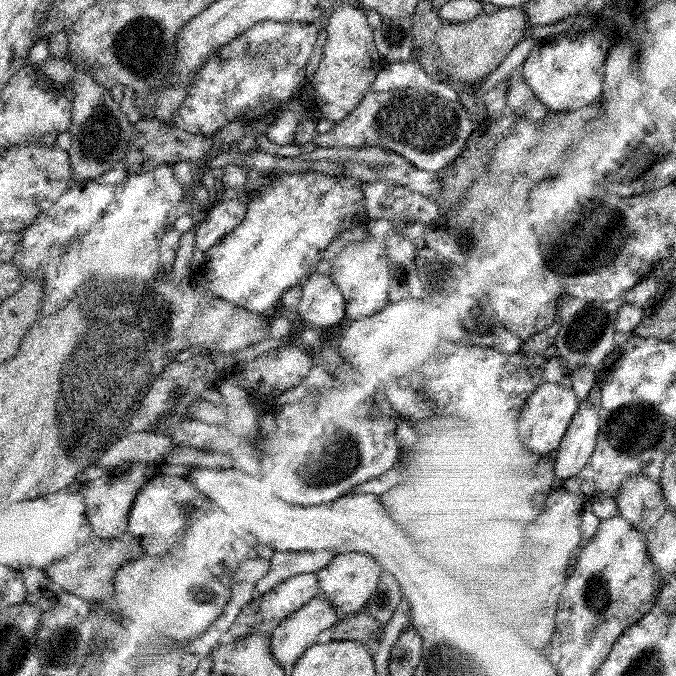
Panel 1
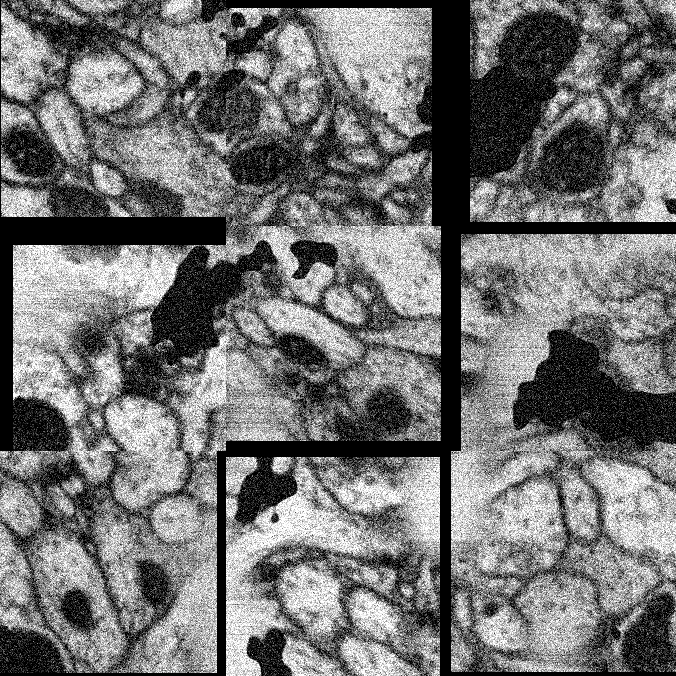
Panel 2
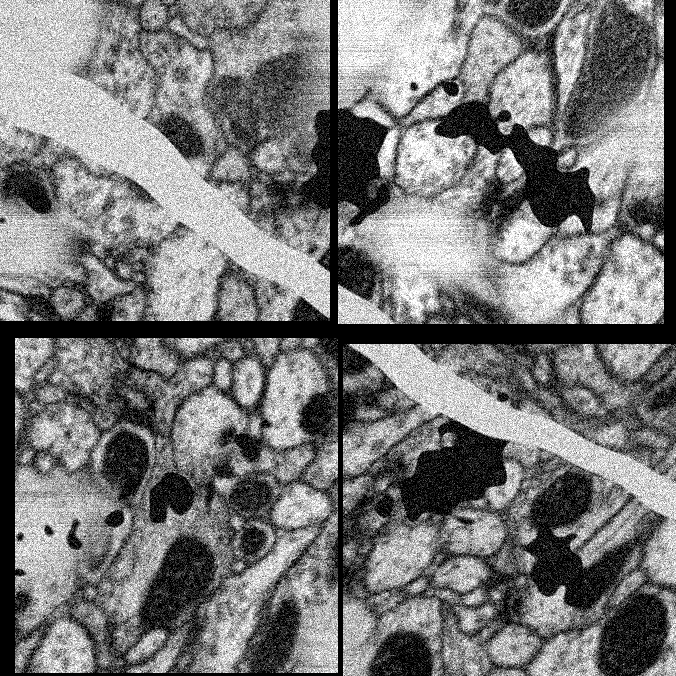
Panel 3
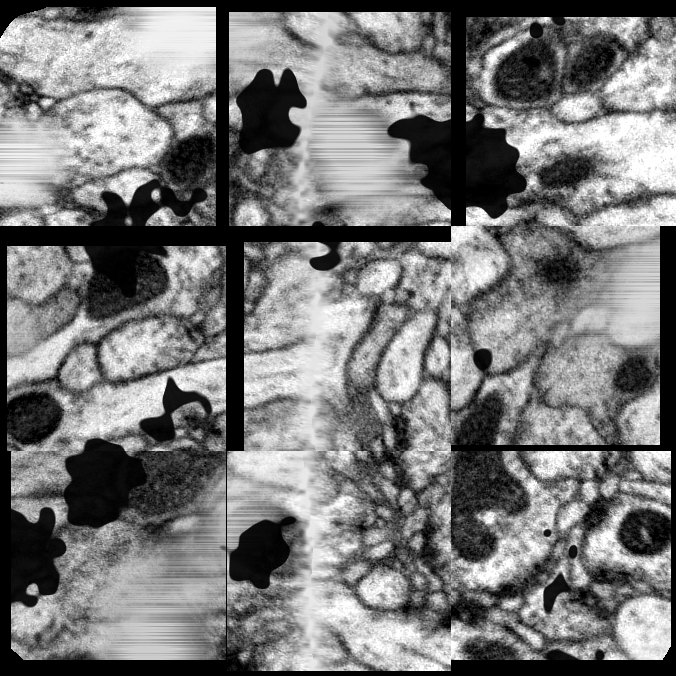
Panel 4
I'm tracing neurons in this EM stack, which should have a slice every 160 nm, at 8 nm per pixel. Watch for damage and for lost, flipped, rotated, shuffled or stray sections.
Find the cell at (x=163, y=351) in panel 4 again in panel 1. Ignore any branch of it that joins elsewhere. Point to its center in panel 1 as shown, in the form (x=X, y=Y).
(x=168, y=517)

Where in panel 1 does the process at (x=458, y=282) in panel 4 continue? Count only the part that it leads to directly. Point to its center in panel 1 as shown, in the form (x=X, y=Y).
(x=482, y=387)

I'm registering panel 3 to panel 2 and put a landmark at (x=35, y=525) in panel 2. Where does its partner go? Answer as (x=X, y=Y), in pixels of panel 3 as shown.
(x=507, y=630)

